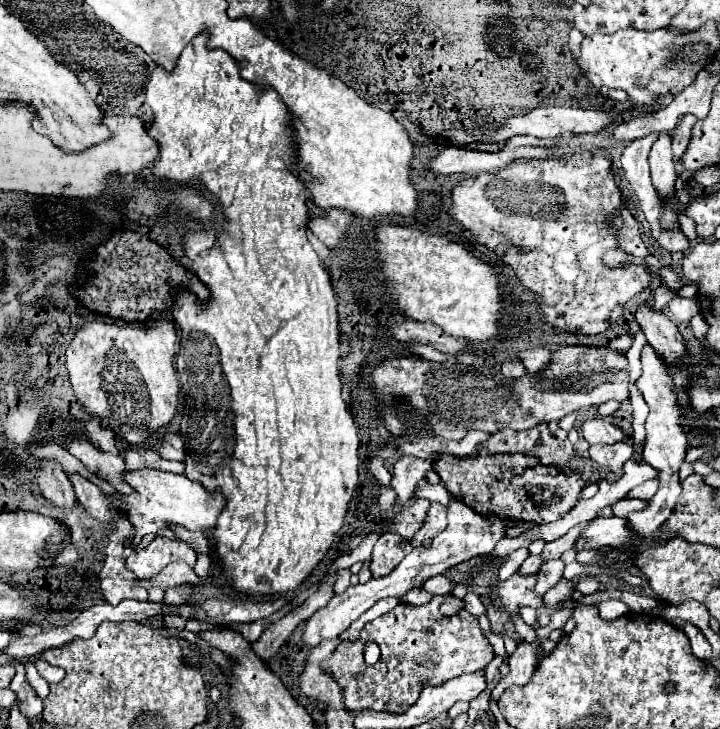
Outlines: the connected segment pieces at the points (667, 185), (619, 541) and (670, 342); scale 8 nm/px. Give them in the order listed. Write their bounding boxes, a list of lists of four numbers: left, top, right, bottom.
[[650,132,678,204],[574,518,632,550],[634,302,684,364]]

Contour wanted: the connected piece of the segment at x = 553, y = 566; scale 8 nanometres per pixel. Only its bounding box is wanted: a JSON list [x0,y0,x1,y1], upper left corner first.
[534,560,564,596]

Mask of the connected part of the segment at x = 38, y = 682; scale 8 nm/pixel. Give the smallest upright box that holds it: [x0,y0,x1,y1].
[26,663,49,699]

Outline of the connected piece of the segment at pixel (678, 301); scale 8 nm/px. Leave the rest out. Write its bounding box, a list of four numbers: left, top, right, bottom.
[668,296,700,322]

